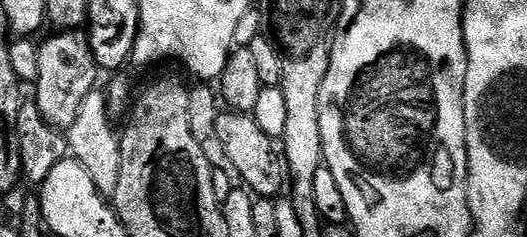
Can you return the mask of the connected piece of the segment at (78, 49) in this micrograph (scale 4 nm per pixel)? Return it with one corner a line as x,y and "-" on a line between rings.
76,29
51,33
37,48
37,77
33,80
33,101
39,106
47,123
60,129
69,128
73,125
81,101
96,86
97,68
91,46
87,43
86,34

